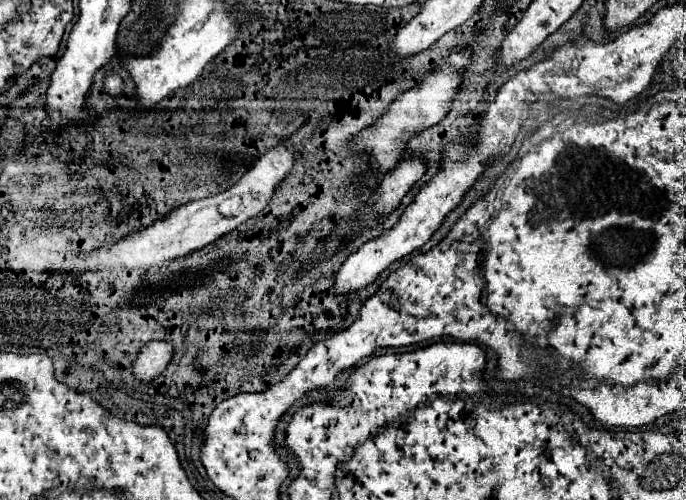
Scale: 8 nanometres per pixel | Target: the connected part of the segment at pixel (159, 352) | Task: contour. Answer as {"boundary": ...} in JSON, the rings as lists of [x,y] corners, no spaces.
{"boundary":[[[153,340],[139,348],[133,362],[133,378],[141,384],[151,384],[171,362],[173,346],[165,340]]]}

